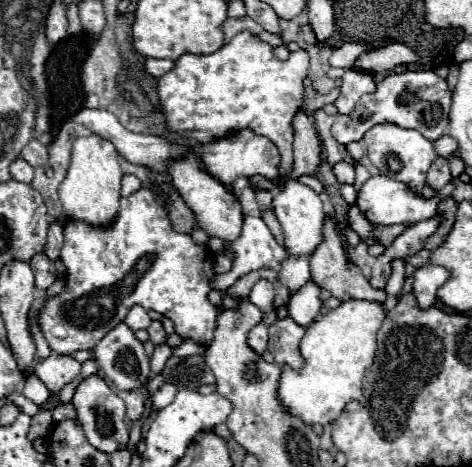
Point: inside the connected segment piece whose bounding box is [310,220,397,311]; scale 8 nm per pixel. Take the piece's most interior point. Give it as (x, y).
(331, 268)

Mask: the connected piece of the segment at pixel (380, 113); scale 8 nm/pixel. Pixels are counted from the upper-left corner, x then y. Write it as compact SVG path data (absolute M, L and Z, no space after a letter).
M420 70L420 72L406 72L388 74L376 84L376 90L364 94L356 108L350 114L338 114L336 122L332 124L332 136L340 144L350 144L352 140L362 140L364 132L368 132L376 124L396 124L400 128L418 130L428 140L436 140L444 134L448 126L448 110L452 102L452 92L444 78L440 78L434 70Z

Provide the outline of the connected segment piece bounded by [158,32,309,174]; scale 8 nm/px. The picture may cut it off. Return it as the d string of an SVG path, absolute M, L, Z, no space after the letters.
M240 32L212 56L180 56L176 60L176 68L158 80L158 96L168 126L184 134L186 138L214 142L214 138L224 138L228 132L236 132L242 128L252 128L256 134L270 138L280 148L280 170L282 174L286 174L292 170L292 116L296 116L296 108L302 108L302 80L308 76L308 71L309 55L304 48L290 52L288 60L280 62L274 56L270 44L258 40L256 34Z

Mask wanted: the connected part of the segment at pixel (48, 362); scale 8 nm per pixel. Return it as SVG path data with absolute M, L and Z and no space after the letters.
M50 354L48 358L40 360L34 366L34 372L48 386L48 390L52 394L58 394L62 386L66 386L74 376L78 376L80 366L82 364L78 360L74 360L72 356Z

